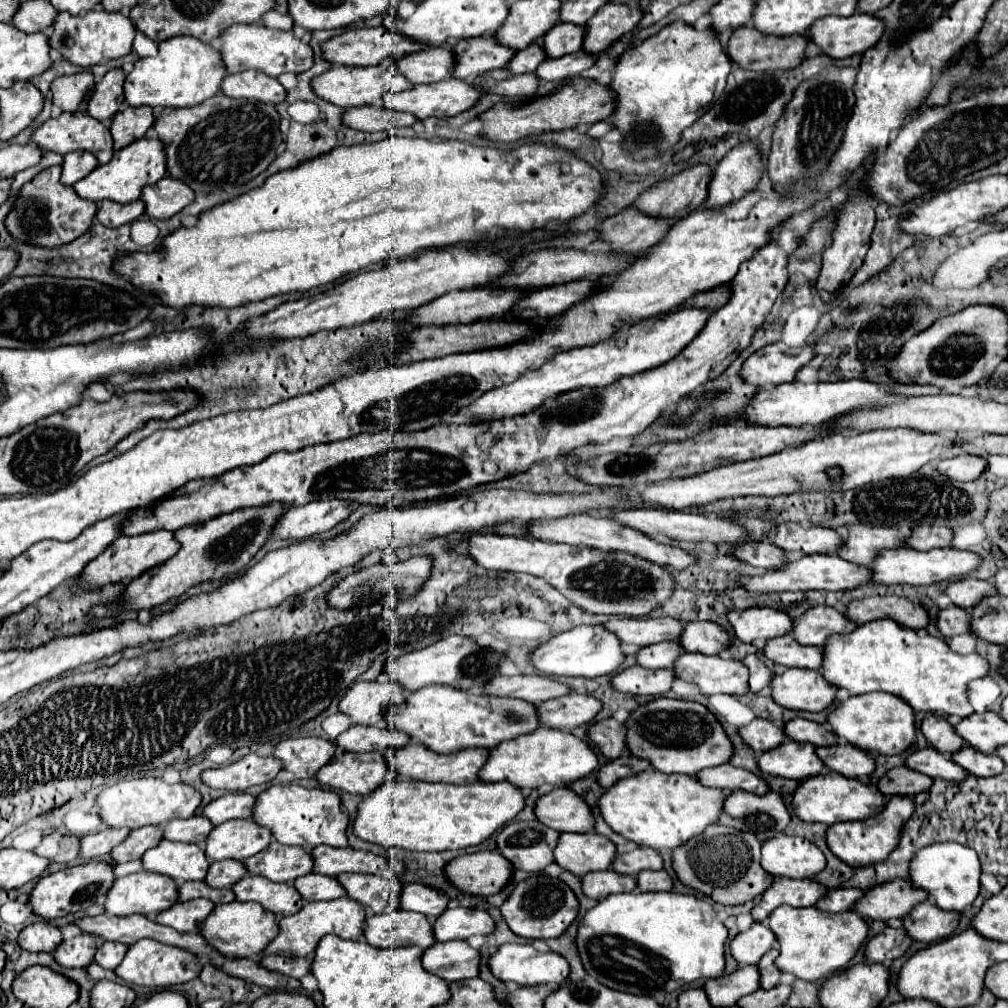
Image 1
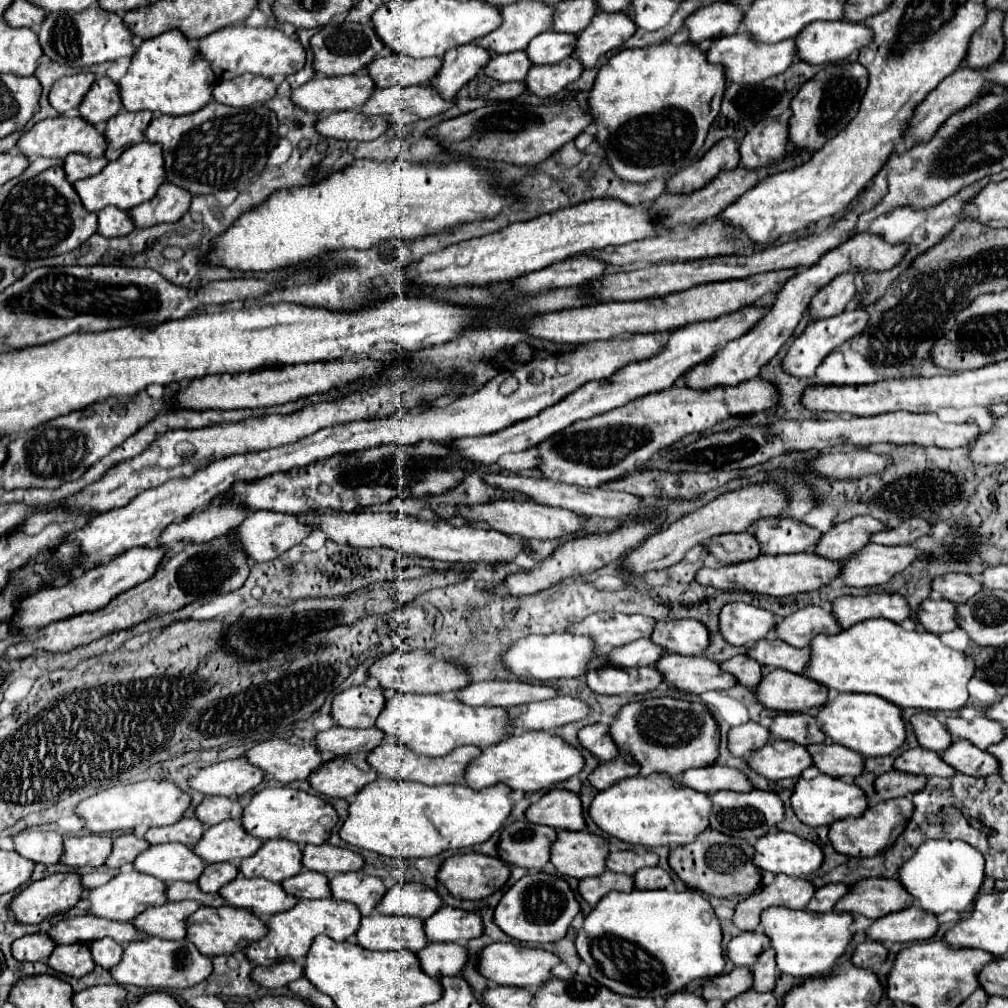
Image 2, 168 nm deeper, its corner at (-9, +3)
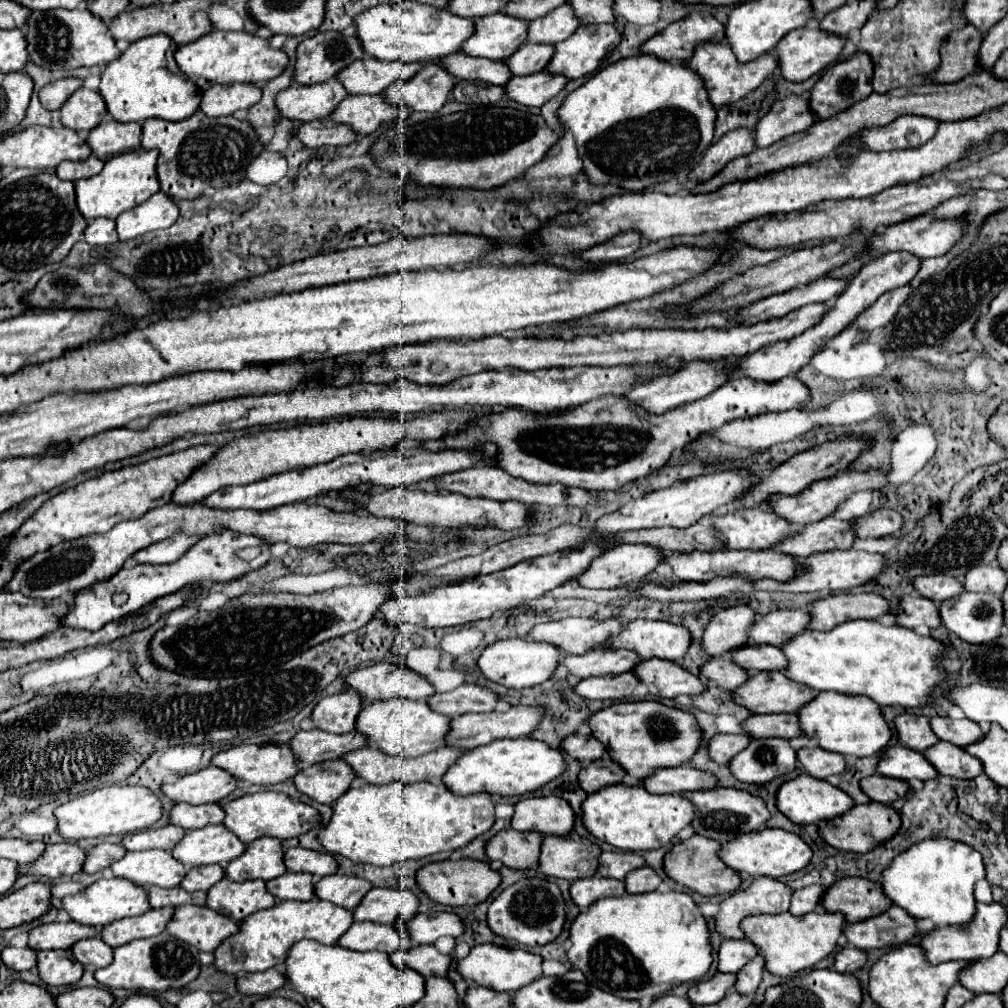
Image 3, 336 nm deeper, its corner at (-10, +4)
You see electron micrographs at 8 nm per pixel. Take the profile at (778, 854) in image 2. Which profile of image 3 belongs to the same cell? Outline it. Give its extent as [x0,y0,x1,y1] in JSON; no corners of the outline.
[718,828,812,878]

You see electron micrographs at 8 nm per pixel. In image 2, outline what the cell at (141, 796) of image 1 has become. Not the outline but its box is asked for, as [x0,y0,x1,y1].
[77,779,191,833]

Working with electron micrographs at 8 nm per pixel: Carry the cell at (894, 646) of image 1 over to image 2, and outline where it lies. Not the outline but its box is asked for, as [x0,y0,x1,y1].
[811,619,973,711]

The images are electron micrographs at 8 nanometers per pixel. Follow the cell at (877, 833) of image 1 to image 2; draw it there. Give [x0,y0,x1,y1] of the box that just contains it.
[829,797,913,857]

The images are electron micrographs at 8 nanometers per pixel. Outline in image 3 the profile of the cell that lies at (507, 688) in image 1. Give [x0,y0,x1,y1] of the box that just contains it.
[426,684,496,718]

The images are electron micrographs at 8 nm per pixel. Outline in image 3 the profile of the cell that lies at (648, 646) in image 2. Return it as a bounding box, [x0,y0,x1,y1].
[560,650,640,678]

